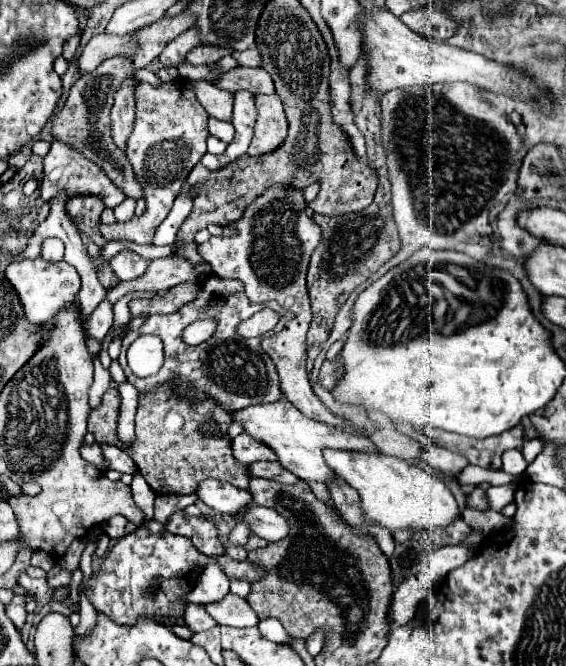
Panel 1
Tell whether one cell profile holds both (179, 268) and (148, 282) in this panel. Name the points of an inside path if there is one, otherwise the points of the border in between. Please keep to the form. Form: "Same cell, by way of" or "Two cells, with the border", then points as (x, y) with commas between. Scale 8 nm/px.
Same cell, by way of (175, 270)

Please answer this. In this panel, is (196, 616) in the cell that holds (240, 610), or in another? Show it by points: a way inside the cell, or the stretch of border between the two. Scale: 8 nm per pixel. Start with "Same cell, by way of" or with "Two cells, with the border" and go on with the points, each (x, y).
Two cells, with the border (204, 606), (204, 609), (207, 612), (209, 612), (209, 614), (219, 623), (219, 626)

